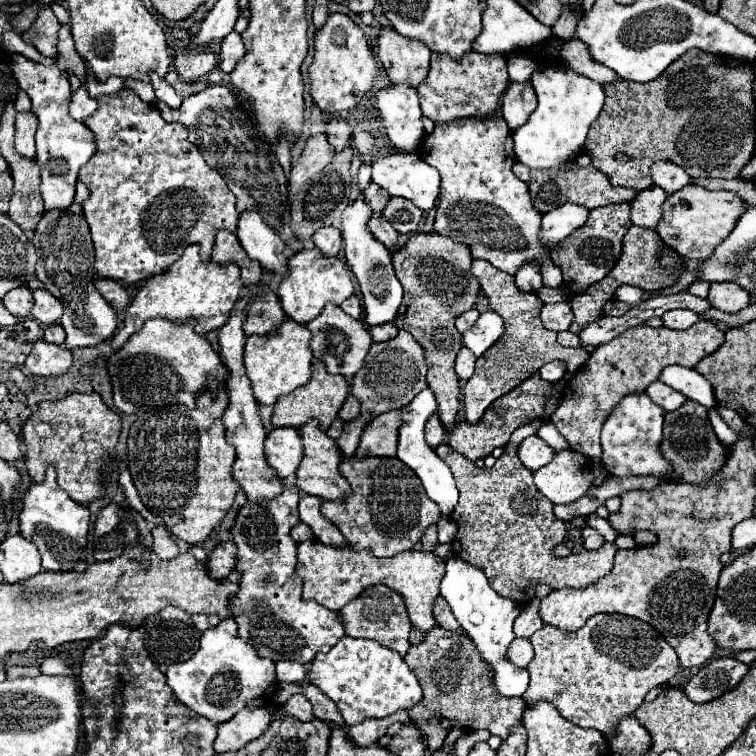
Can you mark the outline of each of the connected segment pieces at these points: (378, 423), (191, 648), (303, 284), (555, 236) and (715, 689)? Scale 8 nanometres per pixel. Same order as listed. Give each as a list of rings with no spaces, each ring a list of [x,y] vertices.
[[[401,408],[377,416],[365,430],[357,448],[357,456],[395,456],[397,428],[401,426]]]
[[[167,606],[149,616],[145,628],[145,648],[157,664],[185,662],[199,648],[201,632],[193,628],[191,616],[177,606]]]
[[[305,248],[289,258],[289,278],[285,278],[277,290],[277,296],[281,300],[281,306],[285,314],[299,322],[307,324],[309,320],[317,318],[325,306],[325,302],[341,304],[355,292],[351,272],[341,256],[337,258],[325,258],[317,248]]]
[[[569,202],[543,214],[543,224],[539,232],[543,246],[549,252],[553,252],[553,248],[557,248],[561,240],[565,240],[569,234],[573,234],[577,228],[581,228],[587,222],[587,216],[589,216],[587,208]]]
[[[715,658],[689,678],[689,682],[683,686],[683,692],[691,702],[705,704],[735,688],[747,672],[749,666],[739,662],[737,658]]]

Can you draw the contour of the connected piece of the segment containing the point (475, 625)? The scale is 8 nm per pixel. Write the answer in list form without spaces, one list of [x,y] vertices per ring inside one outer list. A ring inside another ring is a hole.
[[[451,556],[447,560],[447,572],[441,582],[441,596],[449,602],[457,622],[473,638],[475,646],[479,648],[481,658],[487,662],[491,670],[491,678],[493,678],[493,686],[497,694],[505,698],[523,696],[529,684],[529,672],[507,660],[507,648],[515,640],[513,620],[519,616],[521,606],[515,604],[513,600],[501,598],[489,586],[489,580],[485,572],[481,572],[481,568],[473,568],[473,564],[465,564],[465,560],[459,560],[457,556]]]

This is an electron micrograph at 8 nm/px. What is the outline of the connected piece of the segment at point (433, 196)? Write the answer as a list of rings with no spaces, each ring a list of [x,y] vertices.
[[[415,152],[377,156],[373,160],[373,182],[387,190],[391,196],[403,196],[411,200],[421,210],[431,210],[439,194],[439,172],[433,166],[425,164],[425,160],[421,160],[421,156]]]

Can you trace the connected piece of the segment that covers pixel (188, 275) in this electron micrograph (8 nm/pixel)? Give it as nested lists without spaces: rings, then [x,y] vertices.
[[[193,244],[183,252],[183,256],[167,272],[149,278],[141,286],[141,290],[137,292],[133,302],[127,306],[123,328],[111,340],[111,350],[115,352],[117,348],[123,348],[123,344],[129,340],[129,336],[133,336],[145,324],[145,320],[151,320],[151,318],[167,318],[167,320],[179,322],[179,324],[195,318],[201,324],[199,326],[201,334],[217,330],[223,324],[227,324],[231,310],[233,310],[235,302],[239,300],[239,294],[241,294],[239,266],[237,264],[221,266],[215,262],[205,264],[199,258],[199,246]]]

